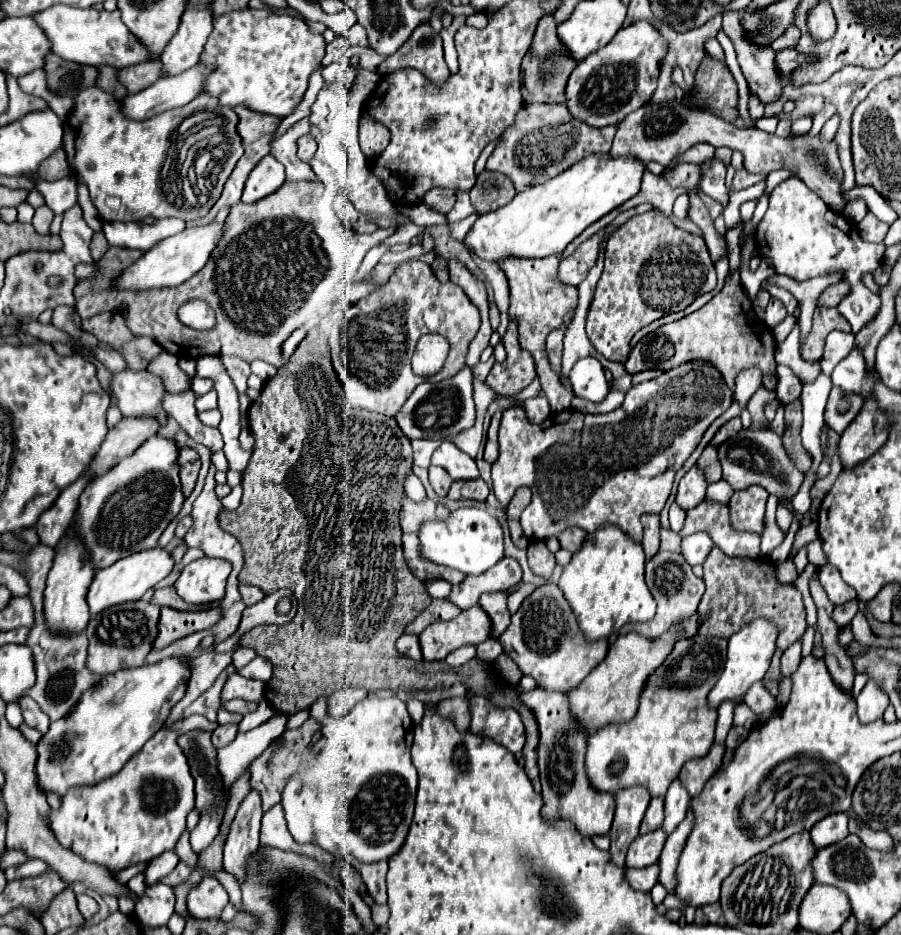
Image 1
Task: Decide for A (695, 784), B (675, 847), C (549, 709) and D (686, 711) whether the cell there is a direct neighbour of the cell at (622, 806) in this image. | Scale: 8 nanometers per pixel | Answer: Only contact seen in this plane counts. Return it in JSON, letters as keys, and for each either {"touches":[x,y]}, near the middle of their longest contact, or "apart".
{"A":"apart","B":"apart","C":{"touches":[613,814]},"D":{"touches":[635,785]}}

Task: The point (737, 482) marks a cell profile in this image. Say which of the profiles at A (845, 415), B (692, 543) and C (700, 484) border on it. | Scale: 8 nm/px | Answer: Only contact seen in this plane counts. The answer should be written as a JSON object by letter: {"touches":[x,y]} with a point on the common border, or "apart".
{"A":"apart","B":"apart","C":"apart"}

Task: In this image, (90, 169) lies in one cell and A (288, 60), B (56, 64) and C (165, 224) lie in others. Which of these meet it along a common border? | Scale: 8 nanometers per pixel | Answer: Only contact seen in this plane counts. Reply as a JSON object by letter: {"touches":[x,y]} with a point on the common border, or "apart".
{"A":{"touches":[218,100]},"B":{"touches":[83,90]},"C":{"touches":[122,221]}}

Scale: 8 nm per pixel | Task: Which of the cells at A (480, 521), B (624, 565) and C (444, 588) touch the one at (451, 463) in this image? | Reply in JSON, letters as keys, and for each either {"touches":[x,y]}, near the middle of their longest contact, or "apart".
{"A":"apart","B":"apart","C":"apart"}

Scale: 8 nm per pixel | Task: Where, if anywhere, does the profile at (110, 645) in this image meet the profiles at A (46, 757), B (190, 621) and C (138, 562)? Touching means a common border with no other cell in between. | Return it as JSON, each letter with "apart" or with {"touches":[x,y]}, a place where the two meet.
{"A":{"touches":[122,669]},"B":{"touches":[157,628]},"C":{"touches":[115,604]}}

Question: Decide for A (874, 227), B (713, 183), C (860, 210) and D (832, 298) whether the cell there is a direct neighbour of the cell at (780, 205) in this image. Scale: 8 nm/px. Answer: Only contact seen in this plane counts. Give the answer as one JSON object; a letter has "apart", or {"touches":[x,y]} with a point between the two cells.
{"A":{"touches":[864,239]},"B":"apart","C":{"touches":[847,219]},"D":{"touches":[845,292]}}

